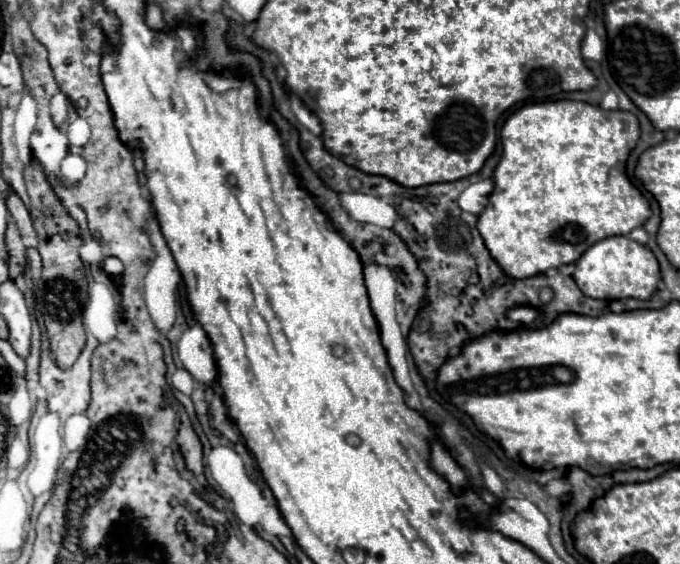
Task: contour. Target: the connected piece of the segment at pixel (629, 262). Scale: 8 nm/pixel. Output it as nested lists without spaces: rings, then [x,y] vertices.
[[[619,235],[619,237],[607,237],[593,247],[589,247],[581,259],[575,263],[573,273],[575,283],[579,289],[593,299],[651,299],[651,295],[657,291],[657,283],[661,281],[661,269],[651,249],[645,249],[645,245]]]

